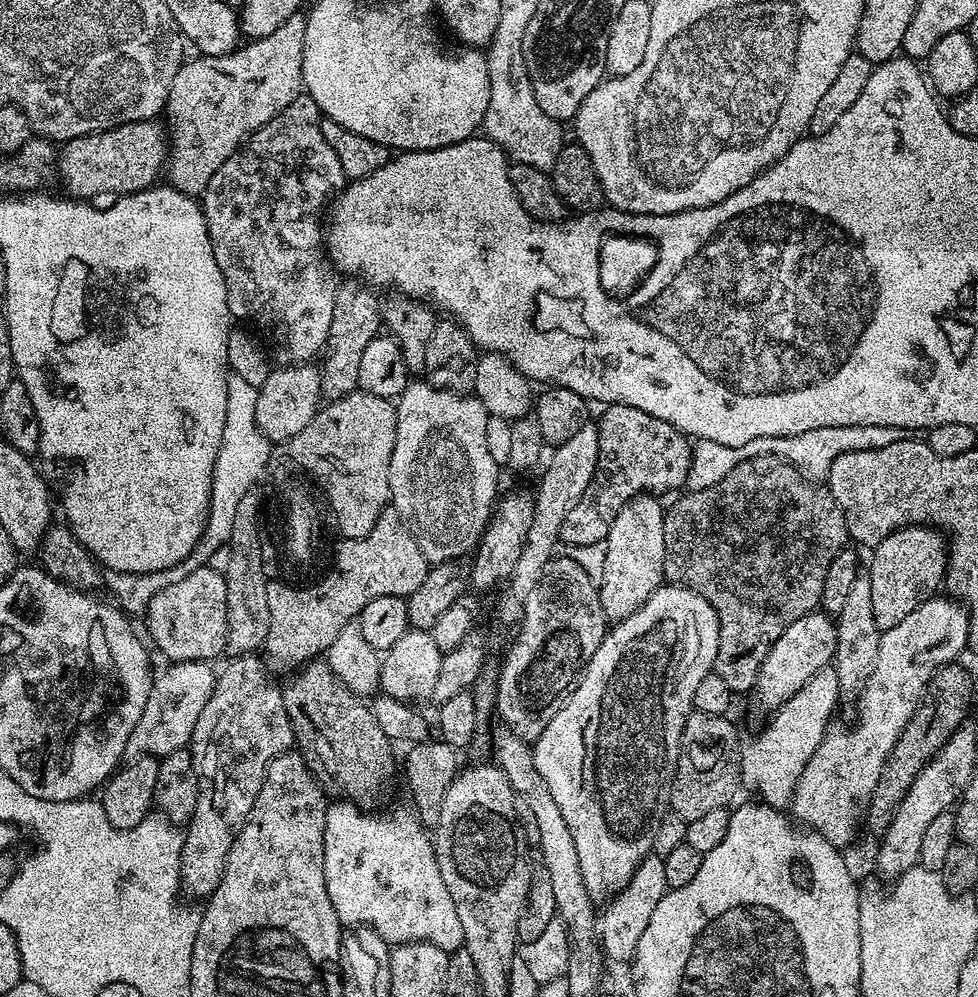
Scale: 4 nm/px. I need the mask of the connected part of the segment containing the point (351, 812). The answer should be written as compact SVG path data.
M332 802L328 805L326 826L324 827L324 873L326 874L326 894L330 894L330 902L334 902L334 910L338 914L341 925L367 926L372 928L389 945L409 944L415 940L428 940L449 954L457 948L464 947L462 922L458 922L458 910L454 910L454 902L450 898L450 890L446 890L446 882L442 882L442 874L438 870L436 851L432 849L432 840L426 833L425 825L411 811L392 812L389 816L371 816L361 805L351 802Z

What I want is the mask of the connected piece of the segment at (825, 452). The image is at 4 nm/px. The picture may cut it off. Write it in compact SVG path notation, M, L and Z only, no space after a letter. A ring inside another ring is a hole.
M822 426L818 430L806 430L793 436L767 436L743 444L741 448L722 446L718 442L696 440L692 444L692 465L688 471L687 487L695 490L714 486L714 482L722 482L738 462L758 458L759 456L777 456L786 463L792 464L805 476L817 481L827 481L830 466L834 466L834 458L842 454L850 454L854 450L874 450L886 446L895 440L905 439L903 428L887 428L886 426Z

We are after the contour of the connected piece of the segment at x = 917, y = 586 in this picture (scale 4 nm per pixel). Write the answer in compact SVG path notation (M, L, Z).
M915 524L900 528L871 549L872 565L866 568L870 578L870 598L874 602L874 622L883 630L898 626L910 610L937 595L948 568L948 545L943 532Z

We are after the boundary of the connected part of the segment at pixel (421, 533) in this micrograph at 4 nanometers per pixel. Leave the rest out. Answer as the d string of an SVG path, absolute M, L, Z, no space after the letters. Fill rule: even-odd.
M427 382L409 383L395 406L396 437L394 454L390 458L391 507L410 530L414 542L418 542L418 550L422 550L429 565L445 560L459 561L464 558L460 556L467 557L479 545L498 500L496 487L500 484L502 468L494 462L486 446L488 411L474 394L447 392Z

